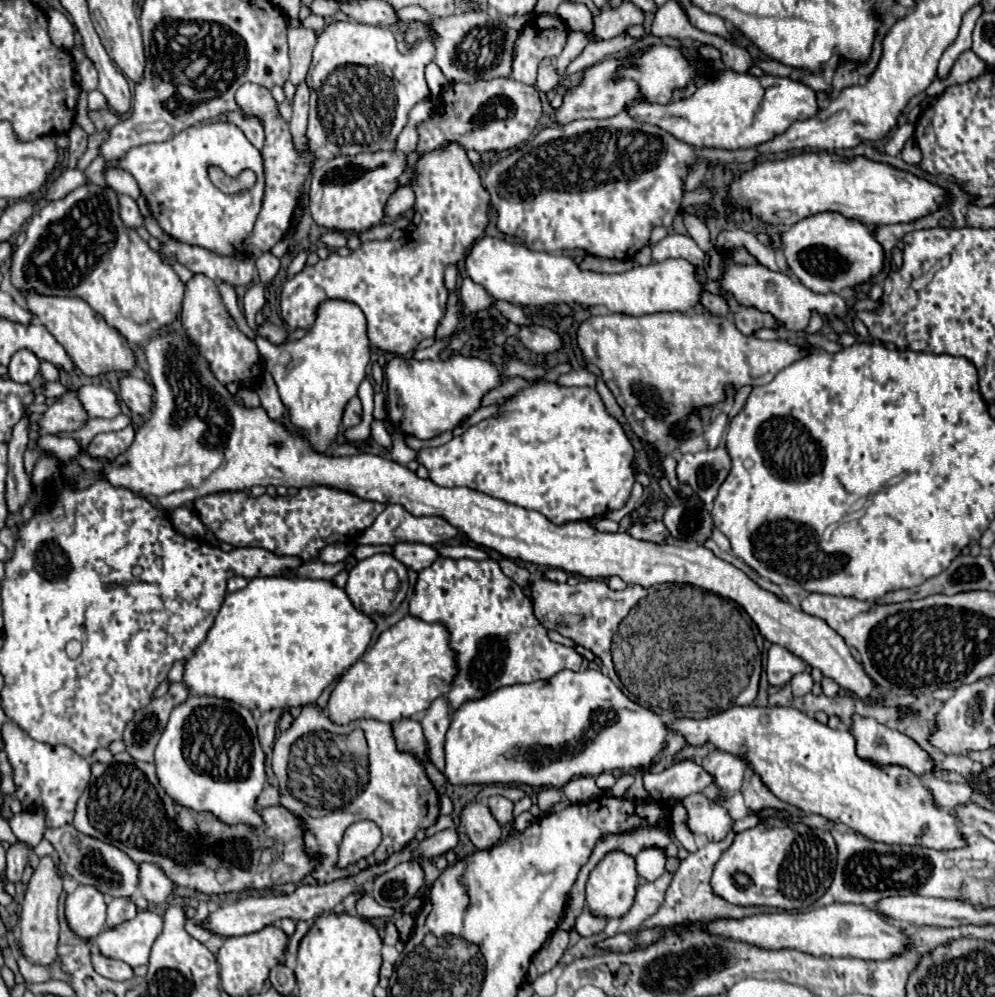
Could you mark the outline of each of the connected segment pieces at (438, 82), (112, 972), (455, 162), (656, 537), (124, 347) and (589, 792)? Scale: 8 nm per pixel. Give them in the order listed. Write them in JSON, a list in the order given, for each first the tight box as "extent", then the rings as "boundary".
[{"extent":[426,63,448,97],"boundary":[[[430,63],[430,65],[426,67],[426,81],[428,81],[428,87],[430,87],[432,97],[438,97],[438,95],[440,95],[440,91],[444,89],[444,85],[448,83],[448,81],[444,79],[442,71],[440,71],[434,63]]]},{"extent":[92,953,134,981],"boundary":[[[94,953],[92,955],[92,963],[96,967],[96,971],[106,977],[106,979],[112,979],[112,981],[128,981],[134,977],[132,969],[126,965],[126,963],[120,963],[116,959],[108,959],[100,953]]]},{"extent":[280,147,490,357],"boundary":[[[448,147],[448,151],[434,151],[432,155],[424,155],[420,159],[420,167],[416,167],[420,177],[414,183],[416,193],[416,209],[422,213],[422,221],[414,231],[406,233],[406,239],[414,241],[375,240],[364,241],[361,246],[348,253],[338,255],[332,253],[326,261],[318,261],[316,265],[306,265],[304,271],[290,277],[282,289],[280,309],[282,319],[290,325],[290,329],[304,327],[310,329],[316,321],[318,307],[326,299],[340,299],[358,305],[366,317],[368,325],[368,341],[372,347],[378,347],[382,353],[404,357],[408,355],[422,339],[434,335],[436,325],[446,309],[446,299],[450,295],[448,287],[444,285],[444,271],[448,265],[456,265],[466,257],[474,241],[478,241],[488,223],[488,209],[490,209],[490,195],[482,187],[480,175],[474,165],[468,161],[466,151],[462,147]]]},{"extent":[628,521,668,543],"boundary":[[[638,521],[638,523],[632,523],[628,533],[634,539],[642,539],[642,541],[650,541],[650,543],[664,543],[668,539],[668,529],[664,527],[662,521]]]},{"extent":[22,291,136,377],"boundary":[[[22,291],[26,307],[40,319],[40,323],[56,337],[56,341],[68,351],[70,359],[80,367],[84,375],[96,377],[110,369],[128,373],[136,367],[134,353],[126,339],[112,327],[104,323],[104,319],[92,311],[88,303],[78,297],[48,297],[36,291]]]},{"extent":[564,777,602,803],"boundary":[[[576,777],[564,787],[564,795],[572,803],[588,803],[592,799],[602,797],[602,791],[596,787],[594,777]]]}]

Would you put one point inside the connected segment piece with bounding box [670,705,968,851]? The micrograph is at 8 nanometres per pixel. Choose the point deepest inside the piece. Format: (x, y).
(810, 766)

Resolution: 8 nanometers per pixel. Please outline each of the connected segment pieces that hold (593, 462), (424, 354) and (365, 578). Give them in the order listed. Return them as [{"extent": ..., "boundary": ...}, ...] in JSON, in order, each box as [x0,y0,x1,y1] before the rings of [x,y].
[{"extent":[416,383,650,523],"boundary":[[[534,383],[522,391],[518,391],[516,395],[512,395],[506,405],[492,417],[480,421],[478,425],[466,429],[460,439],[454,437],[450,443],[442,445],[442,447],[428,447],[428,449],[420,449],[416,453],[416,461],[420,465],[424,465],[428,469],[428,475],[430,479],[436,483],[436,485],[442,485],[442,487],[468,487],[472,491],[480,491],[480,493],[486,493],[494,499],[502,499],[506,503],[512,503],[512,505],[518,505],[518,507],[524,507],[524,509],[534,509],[538,513],[542,513],[546,519],[550,519],[552,523],[568,523],[568,521],[588,521],[592,517],[602,517],[606,515],[608,511],[612,509],[620,509],[626,499],[630,497],[630,491],[632,491],[632,485],[636,481],[640,481],[644,487],[650,485],[650,479],[646,473],[642,471],[636,471],[634,469],[634,447],[630,443],[630,439],[626,437],[622,425],[606,411],[604,407],[604,401],[600,399],[600,395],[592,389],[592,387],[560,387],[556,383]]]},{"extent":[412,333,454,361],"boundary":[[[454,333],[450,335],[450,337],[440,340],[440,343],[434,343],[434,345],[432,345],[432,347],[428,347],[428,349],[416,349],[416,351],[414,351],[414,355],[412,355],[412,359],[416,359],[416,361],[418,361],[418,359],[438,359],[438,353],[448,346],[453,335]]]},{"extent":[346,553,408,613],"boundary":[[[376,553],[368,559],[358,561],[348,575],[346,593],[352,601],[352,605],[364,613],[392,613],[400,601],[404,599],[406,583],[400,587],[400,591],[386,591],[384,589],[384,575],[388,569],[394,569],[398,577],[408,577],[406,567],[394,559],[394,555],[388,553]]]}]

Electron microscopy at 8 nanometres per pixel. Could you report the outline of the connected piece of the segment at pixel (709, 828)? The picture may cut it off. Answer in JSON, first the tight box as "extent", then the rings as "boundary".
{"extent":[682,793,732,841],"boundary":[[[704,793],[688,795],[682,799],[682,805],[688,811],[686,827],[694,835],[706,835],[708,841],[722,841],[728,831],[732,831],[732,817],[724,809],[722,801],[710,799]]]}

